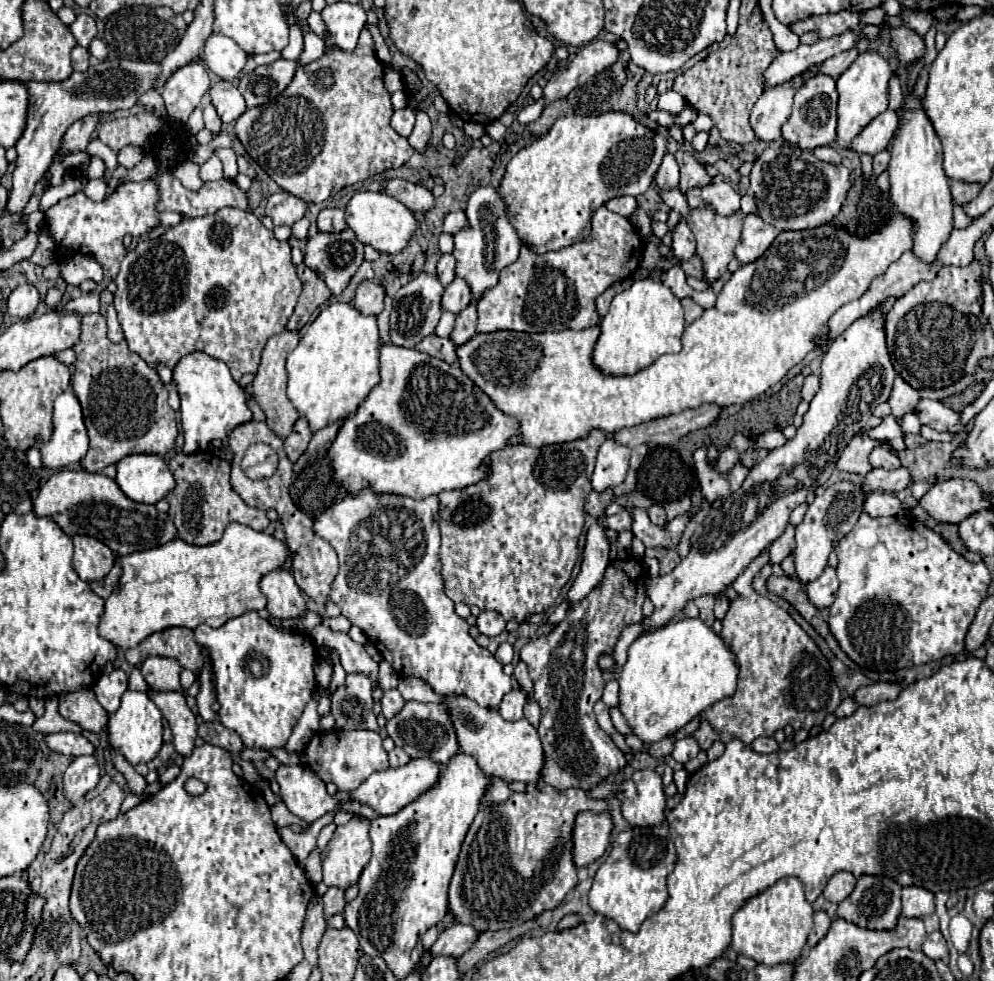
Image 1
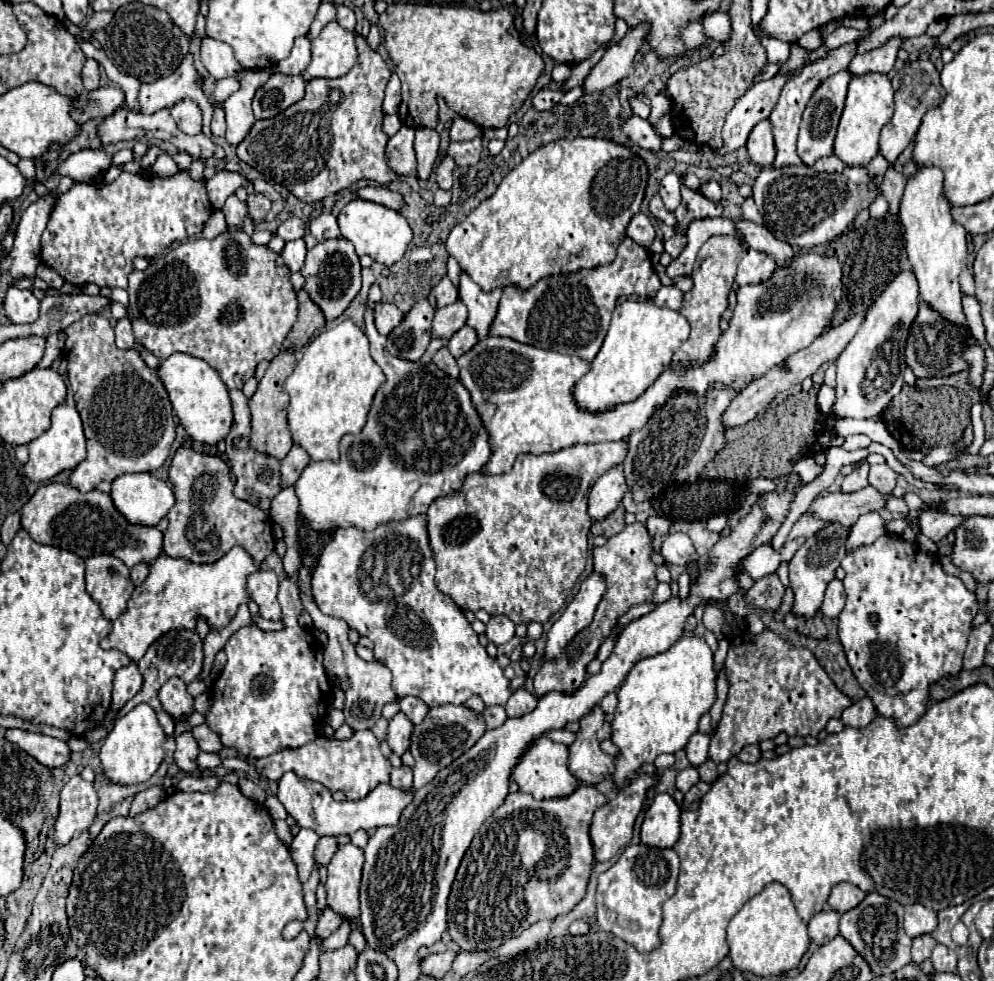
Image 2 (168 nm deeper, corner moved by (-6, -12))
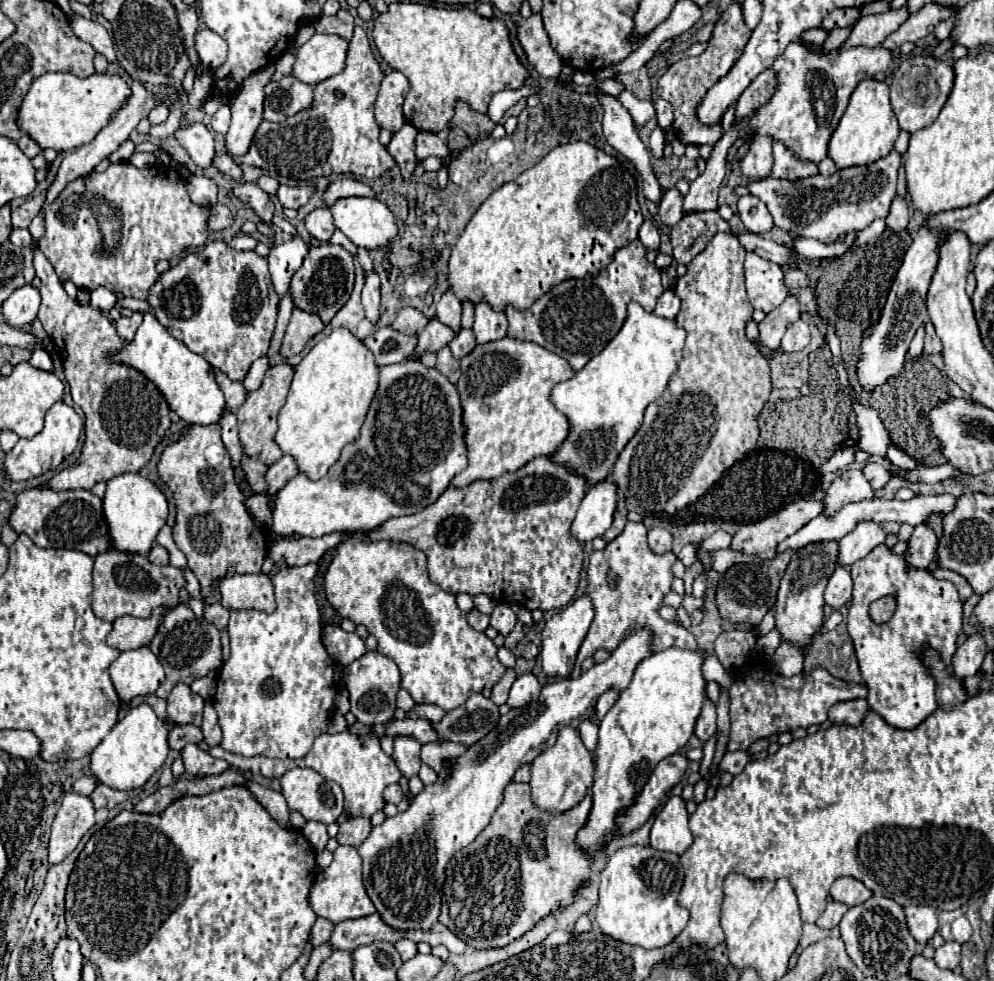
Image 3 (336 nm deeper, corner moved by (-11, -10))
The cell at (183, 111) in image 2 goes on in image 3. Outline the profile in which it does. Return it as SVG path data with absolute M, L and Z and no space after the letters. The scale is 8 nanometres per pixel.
M195 122L195 124L179 126L175 130L173 138L187 150L187 154L191 156L191 160L197 166L201 166L201 168L211 166L215 150L213 150L213 136L205 124Z

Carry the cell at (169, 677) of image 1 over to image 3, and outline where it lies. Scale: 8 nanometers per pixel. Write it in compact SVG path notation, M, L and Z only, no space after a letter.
M177 684L169 698L167 698L167 714L175 724L197 724L201 726L201 714L203 714L203 698L187 684Z

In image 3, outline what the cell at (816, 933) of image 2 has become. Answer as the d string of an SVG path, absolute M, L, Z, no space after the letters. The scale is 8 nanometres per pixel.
M831 900L831 902L827 904L827 908L825 908L825 912L819 916L817 926L819 926L819 928L827 928L827 930L837 928L837 924L841 922L841 918L843 918L845 912L847 912L847 906L845 906L845 904Z

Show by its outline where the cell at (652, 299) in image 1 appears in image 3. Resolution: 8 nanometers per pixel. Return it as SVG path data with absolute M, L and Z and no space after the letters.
M631 302L627 306L623 328L603 348L603 352L593 356L571 380L553 388L551 400L557 410L569 418L571 432L551 460L563 462L569 468L589 476L591 486L605 480L617 462L621 448L625 448L625 444L639 430L643 410L661 396L669 376L677 370L685 338L687 332L677 326L675 320L645 312L641 304Z

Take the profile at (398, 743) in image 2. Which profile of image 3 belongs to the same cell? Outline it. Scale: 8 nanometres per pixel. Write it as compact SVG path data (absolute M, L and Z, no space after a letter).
M395 736L393 760L405 778L411 778L419 772L421 768L419 750L421 750L421 744L413 736Z

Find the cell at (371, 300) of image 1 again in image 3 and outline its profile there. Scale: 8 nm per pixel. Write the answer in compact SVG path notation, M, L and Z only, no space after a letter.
M401 308L391 326L397 332L421 332L425 324L427 324L427 318L421 312L417 312L415 308Z

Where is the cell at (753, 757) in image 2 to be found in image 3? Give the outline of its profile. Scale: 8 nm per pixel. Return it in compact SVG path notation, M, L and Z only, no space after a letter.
M737 750L737 752L725 752L721 764L719 764L719 772L731 772L733 776L739 774L747 762L751 760L751 754L745 750Z

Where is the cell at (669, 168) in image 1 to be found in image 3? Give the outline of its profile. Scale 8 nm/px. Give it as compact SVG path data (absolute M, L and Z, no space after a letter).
M677 188L665 190L661 204L659 204L659 218L663 224L673 226L683 216L683 194Z

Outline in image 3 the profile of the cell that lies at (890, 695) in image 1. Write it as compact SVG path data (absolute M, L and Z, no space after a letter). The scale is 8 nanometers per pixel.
M847 700L847 702L835 704L829 710L829 720L833 720L835 724L859 726L865 720L867 712L869 712L867 700Z

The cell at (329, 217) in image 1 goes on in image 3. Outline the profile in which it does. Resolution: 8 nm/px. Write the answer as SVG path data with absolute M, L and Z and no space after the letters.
M317 208L313 212L307 214L305 218L305 228L309 230L309 234L321 242L331 240L333 232L335 232L335 222L333 222L333 214L329 208Z

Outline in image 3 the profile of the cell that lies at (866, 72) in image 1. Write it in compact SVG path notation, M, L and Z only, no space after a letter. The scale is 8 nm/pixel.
M867 78L859 82L855 92L851 94L849 106L829 140L829 158L833 158L837 168L871 164L893 150L899 132L901 130L897 126L897 118L889 104L889 86L885 82Z

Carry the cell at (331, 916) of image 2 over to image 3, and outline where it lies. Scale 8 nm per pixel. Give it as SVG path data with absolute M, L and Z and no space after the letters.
M317 918L317 922L315 922L315 926L313 926L313 930L311 930L311 944L313 946L319 946L319 944L325 944L325 942L329 942L329 938L331 938L331 934L333 934L333 928L335 928L335 924L331 924L329 920L325 920L325 918Z

